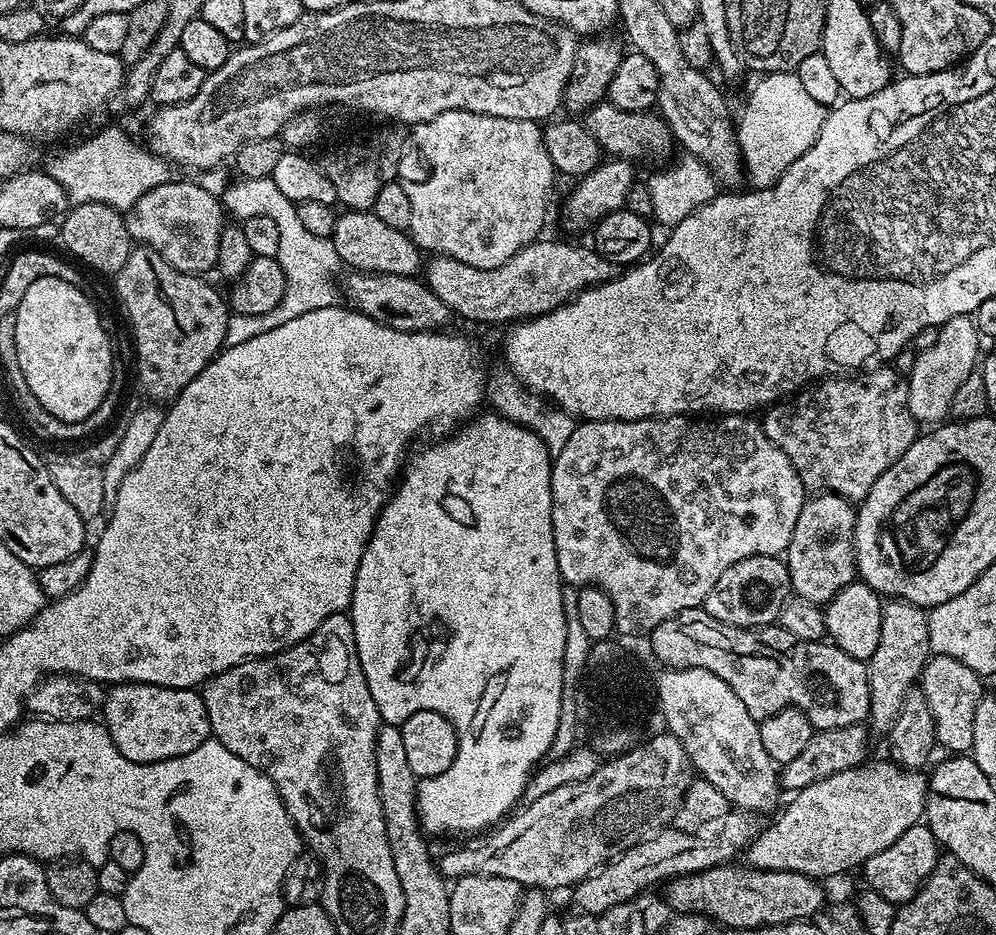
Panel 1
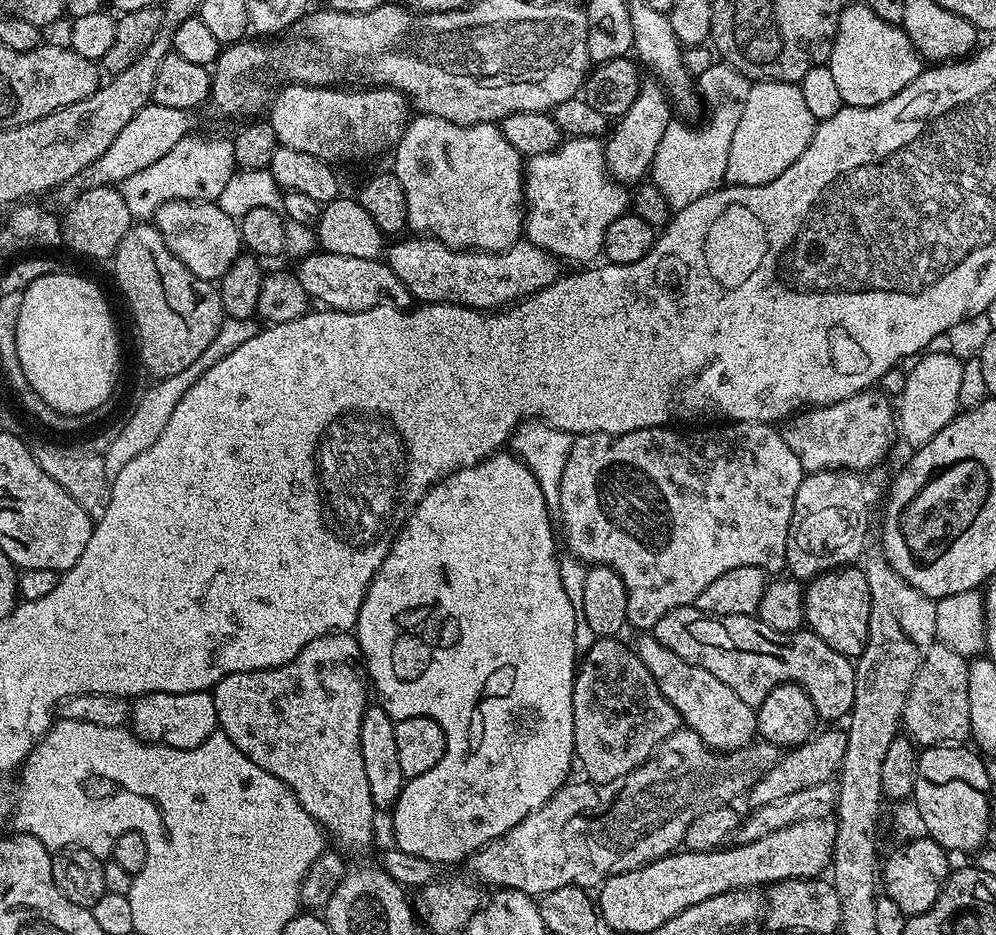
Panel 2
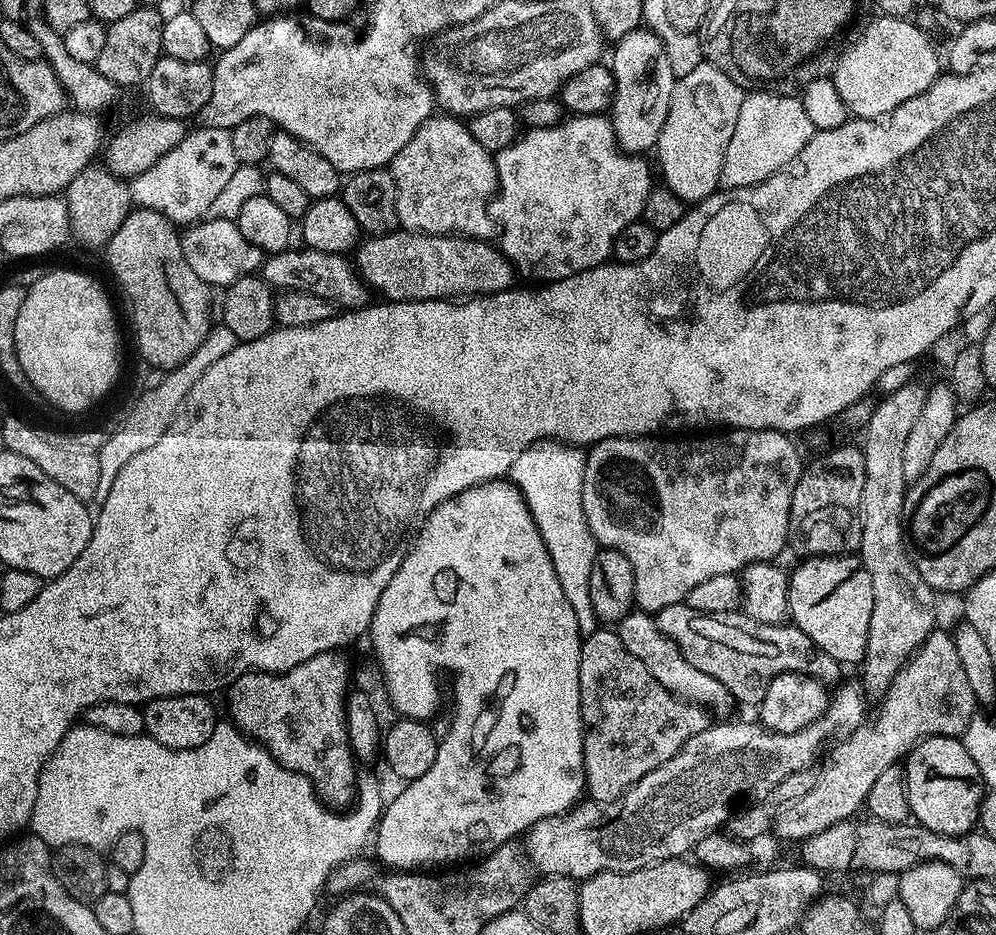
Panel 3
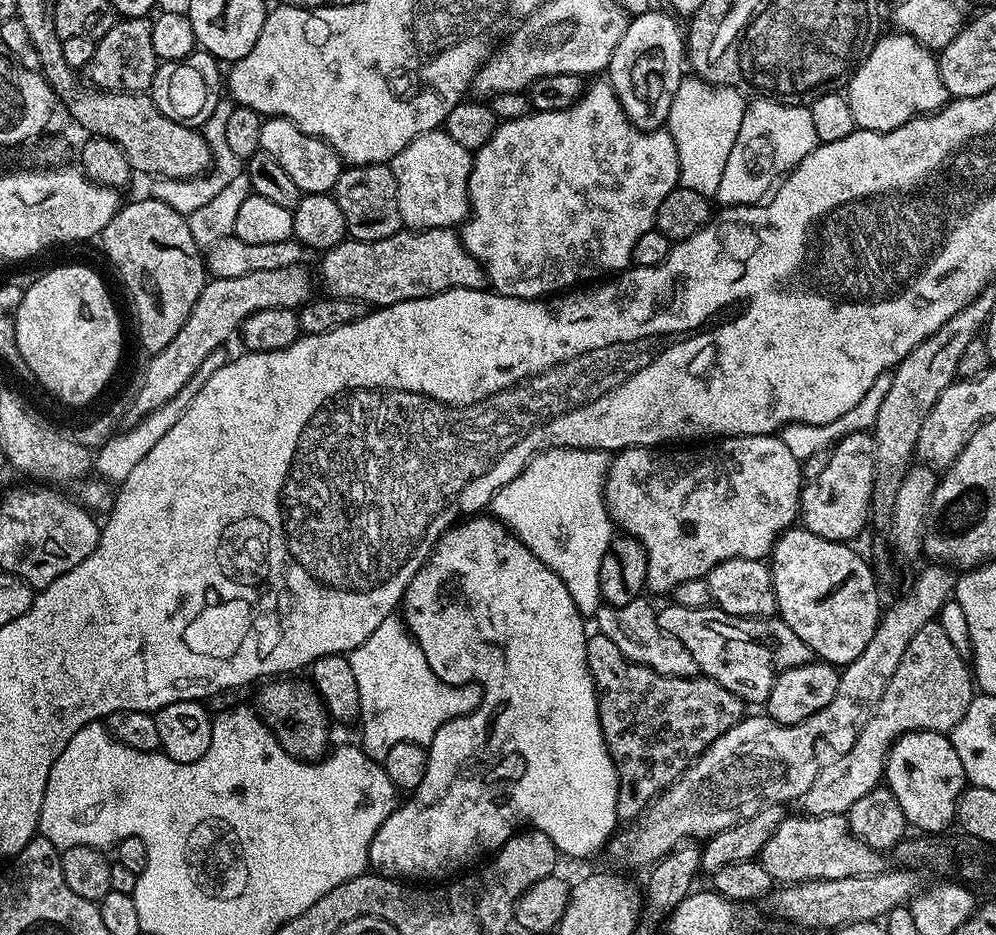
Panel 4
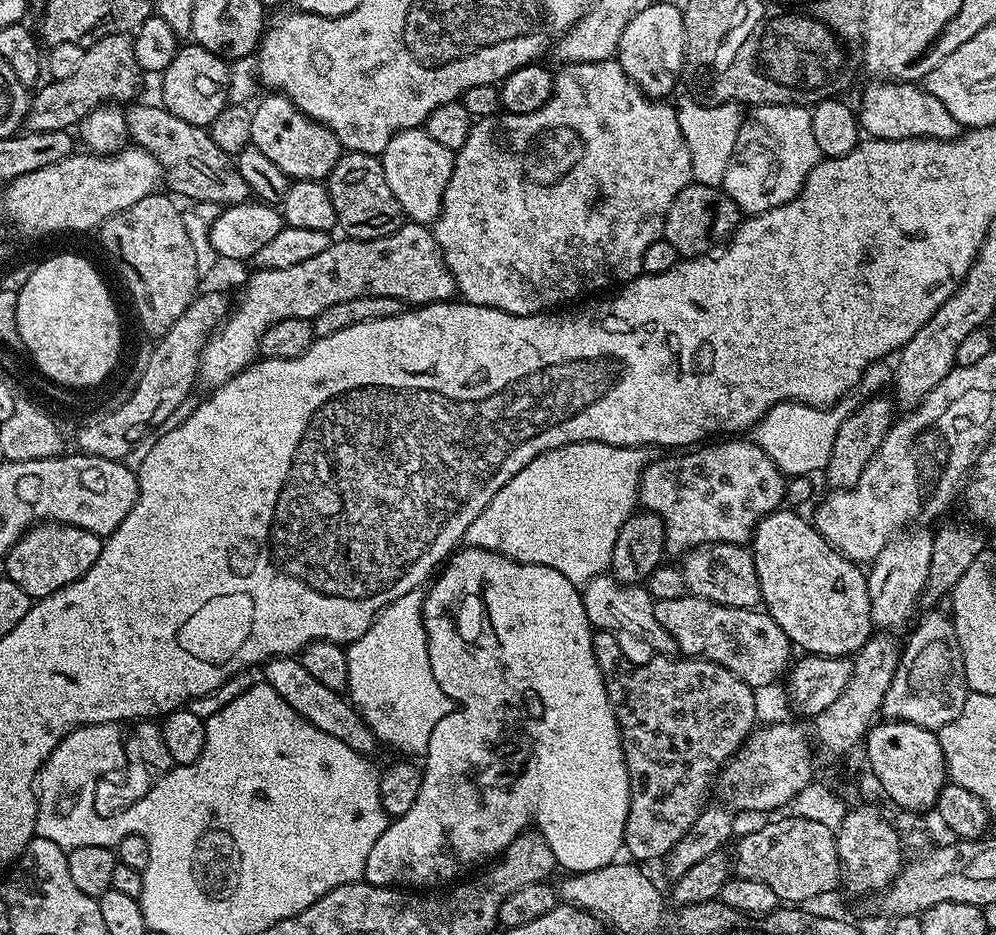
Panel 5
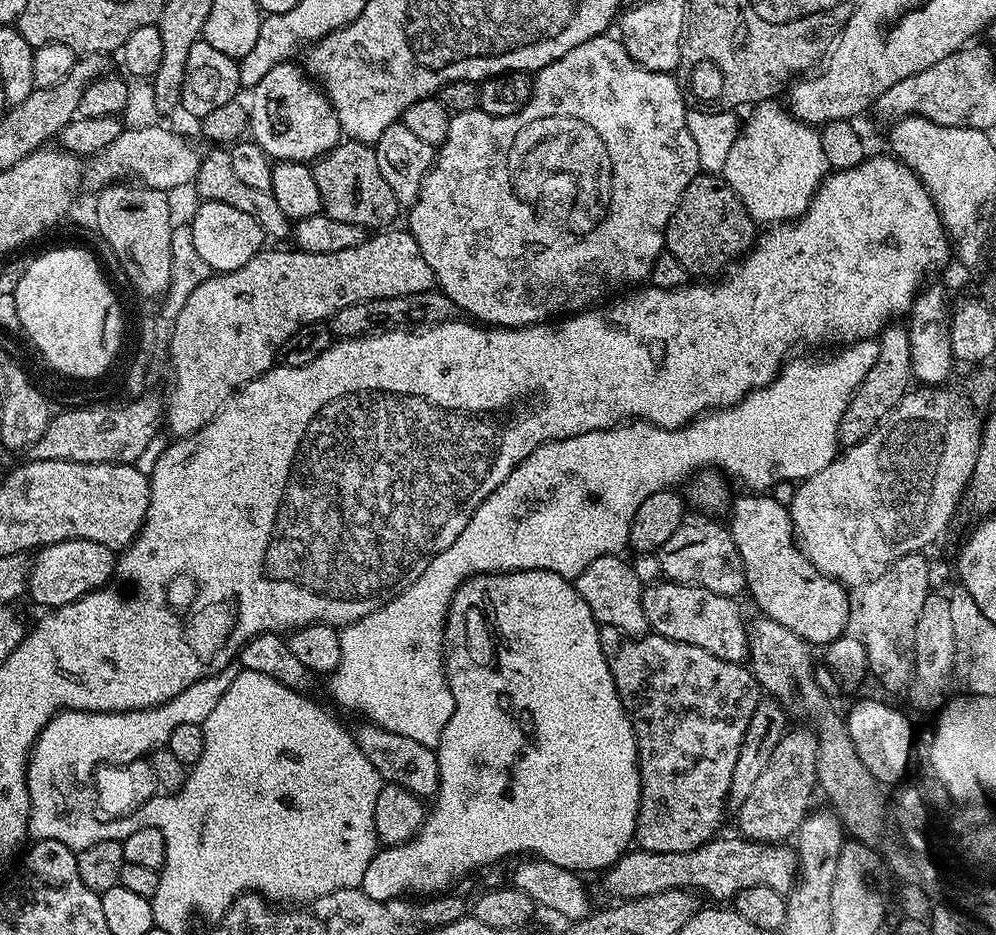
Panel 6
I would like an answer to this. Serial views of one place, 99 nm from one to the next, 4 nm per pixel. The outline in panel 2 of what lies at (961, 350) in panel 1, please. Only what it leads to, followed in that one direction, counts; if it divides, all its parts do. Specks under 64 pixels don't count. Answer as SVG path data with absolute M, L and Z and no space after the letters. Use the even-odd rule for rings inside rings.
M929 351L915 361L904 380L904 389L898 400L898 436L909 444L909 449L922 447L938 430L942 430L961 411L958 402L958 390L962 383L964 365L961 357L950 352L934 354Z

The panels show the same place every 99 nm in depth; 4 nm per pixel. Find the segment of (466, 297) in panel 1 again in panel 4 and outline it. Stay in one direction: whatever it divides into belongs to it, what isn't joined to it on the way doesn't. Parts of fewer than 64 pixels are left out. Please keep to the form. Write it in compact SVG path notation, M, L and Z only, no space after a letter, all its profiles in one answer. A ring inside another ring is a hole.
M421 228L401 230L390 238L381 240L353 240L346 238L336 248L319 257L318 280L324 283L324 292L329 296L341 296L347 300L361 300L370 306L397 304L403 300L417 300L437 296L451 288L484 288L484 268L466 250L464 241L450 228Z

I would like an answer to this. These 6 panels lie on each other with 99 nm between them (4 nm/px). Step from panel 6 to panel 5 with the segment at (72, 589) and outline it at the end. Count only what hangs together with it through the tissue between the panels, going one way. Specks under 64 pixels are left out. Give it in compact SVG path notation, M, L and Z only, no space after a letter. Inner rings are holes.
M41 522L25 532L24 537L3 557L2 564L8 571L5 572L7 579L22 586L28 596L49 596L54 594L54 590L62 590L62 586L70 586L70 582L82 578L82 574L98 562L101 543L101 537L90 530L69 524Z

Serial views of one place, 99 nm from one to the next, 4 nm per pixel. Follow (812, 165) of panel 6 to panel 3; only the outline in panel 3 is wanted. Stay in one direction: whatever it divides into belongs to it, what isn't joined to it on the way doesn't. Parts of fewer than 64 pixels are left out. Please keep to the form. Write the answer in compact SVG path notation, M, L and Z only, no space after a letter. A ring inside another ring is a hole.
M749 91L734 122L734 138L730 138L730 146L726 146L720 188L749 188L764 183L775 172L793 163L802 146L810 142L815 132L814 122L810 122L804 101L799 95Z

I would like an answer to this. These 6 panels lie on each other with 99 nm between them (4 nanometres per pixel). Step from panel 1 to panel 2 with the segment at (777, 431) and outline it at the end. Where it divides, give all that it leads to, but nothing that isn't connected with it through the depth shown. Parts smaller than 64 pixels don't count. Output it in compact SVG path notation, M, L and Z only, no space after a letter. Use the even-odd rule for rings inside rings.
M865 390L833 404L803 409L783 425L782 435L786 446L794 450L805 473L847 470L864 474L888 452L892 436L898 432L898 416L894 404L876 390Z

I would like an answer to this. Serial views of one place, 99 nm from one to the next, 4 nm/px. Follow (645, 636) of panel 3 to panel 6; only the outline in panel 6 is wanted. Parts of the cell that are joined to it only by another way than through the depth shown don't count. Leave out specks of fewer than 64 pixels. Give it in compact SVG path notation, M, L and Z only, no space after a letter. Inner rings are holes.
M623 555L603 556L594 558L594 562L585 564L582 574L577 576L574 583L582 602L590 606L590 614L594 614L597 624L601 626L614 626L628 636L642 636L649 631L646 622L646 610L642 610L642 594L644 588L638 582L638 574L634 574L631 563Z

